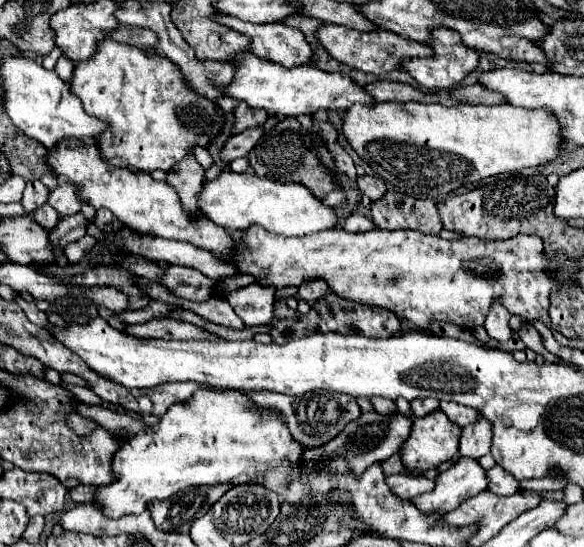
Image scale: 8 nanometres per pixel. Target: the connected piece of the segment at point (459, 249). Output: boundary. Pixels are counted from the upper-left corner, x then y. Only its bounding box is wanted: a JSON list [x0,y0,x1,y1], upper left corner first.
[229,225,561,329]

